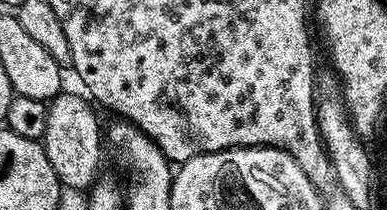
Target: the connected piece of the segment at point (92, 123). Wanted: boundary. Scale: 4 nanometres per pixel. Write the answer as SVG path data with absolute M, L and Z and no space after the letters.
M61 91L48 102L46 131L42 144L54 175L58 175L61 186L68 189L84 189L97 180L100 169L100 141L102 145L102 125L96 118L97 110L87 96Z

